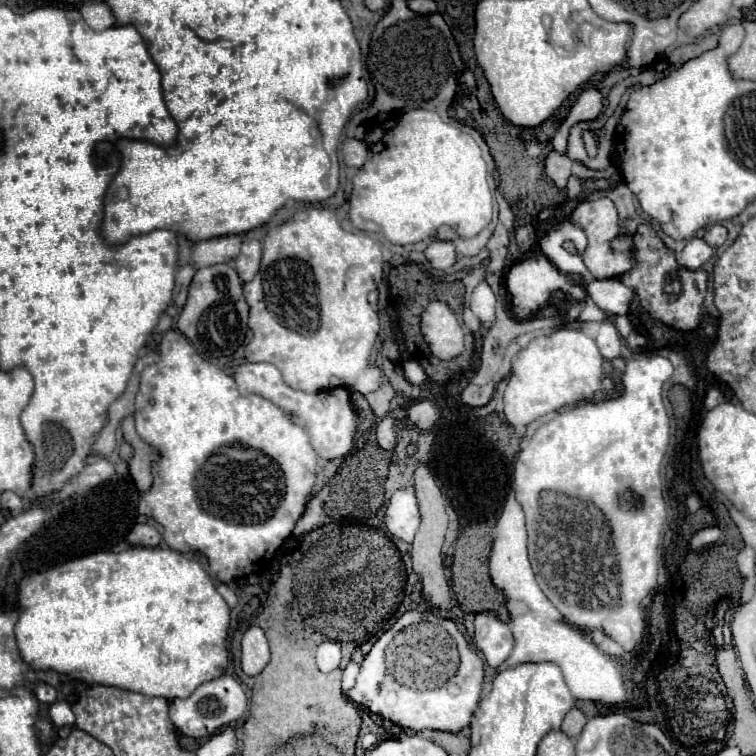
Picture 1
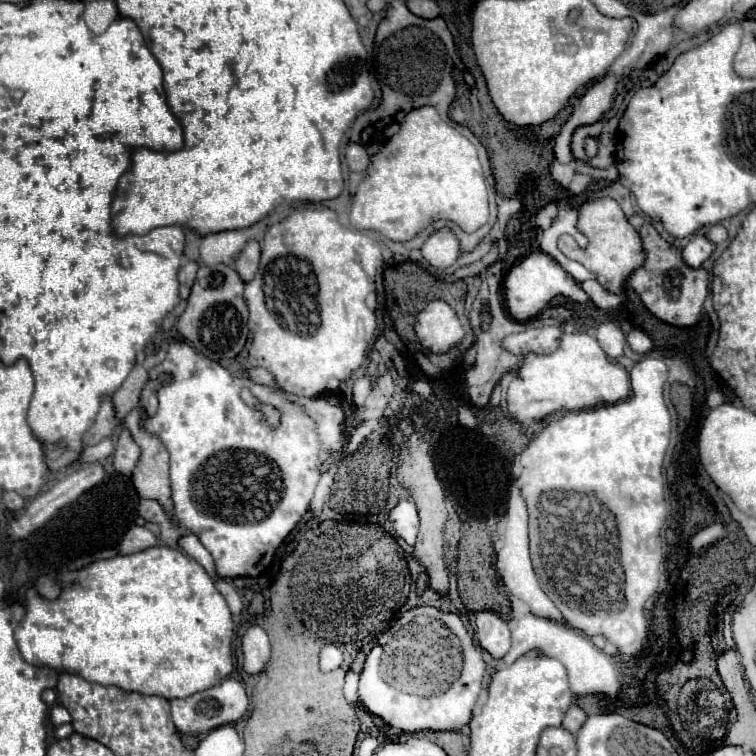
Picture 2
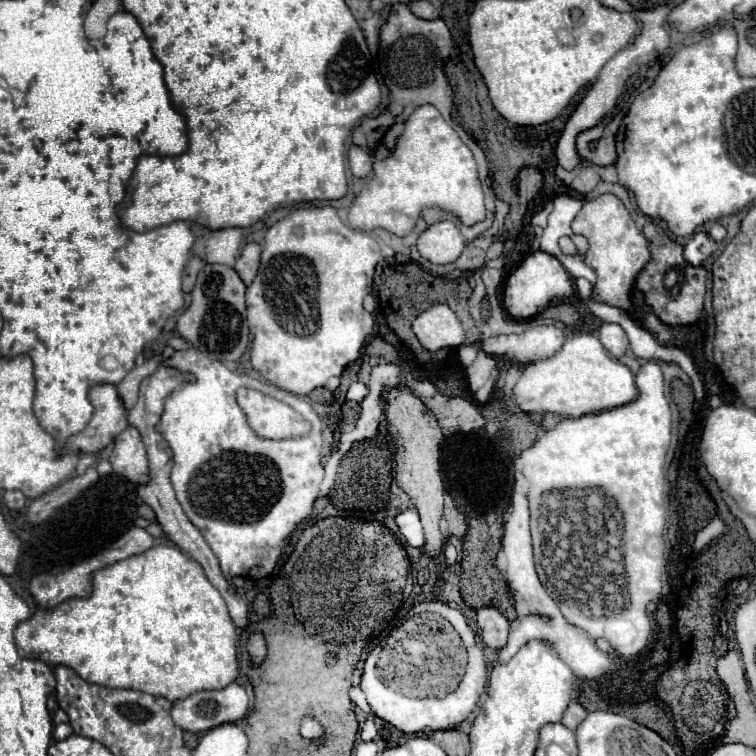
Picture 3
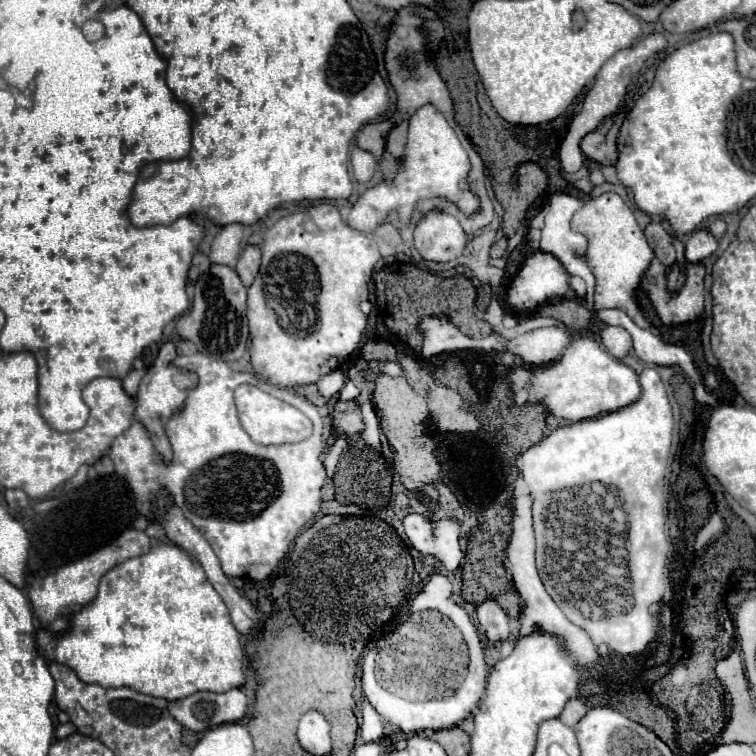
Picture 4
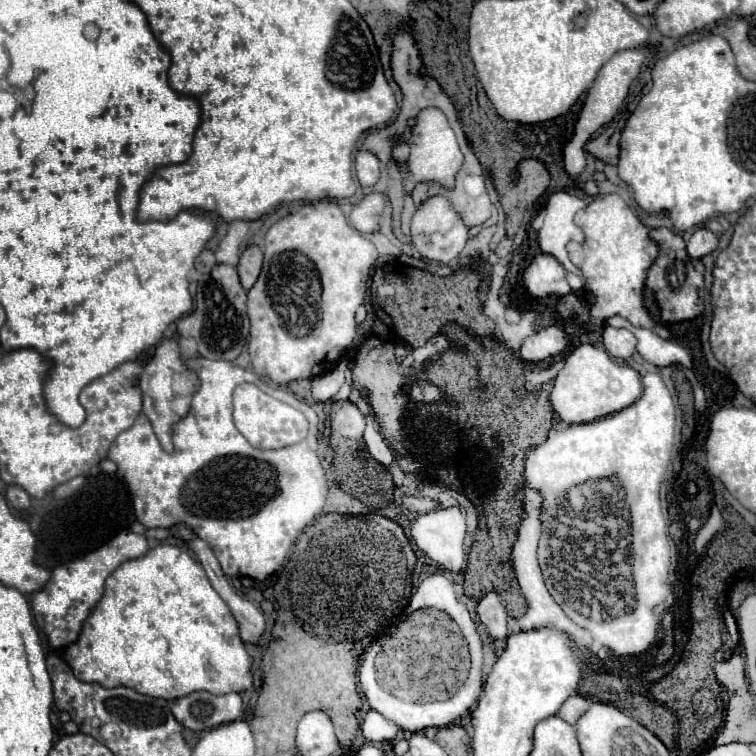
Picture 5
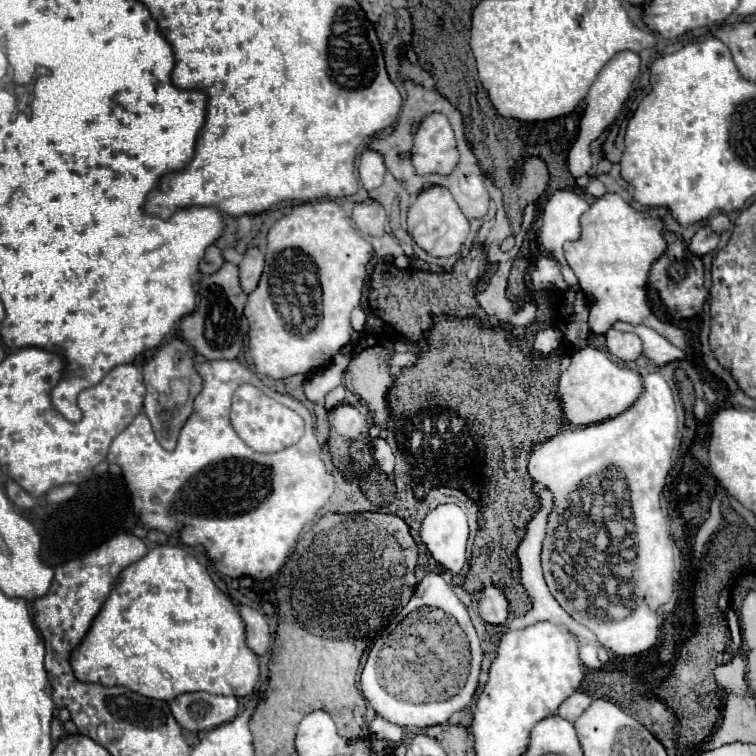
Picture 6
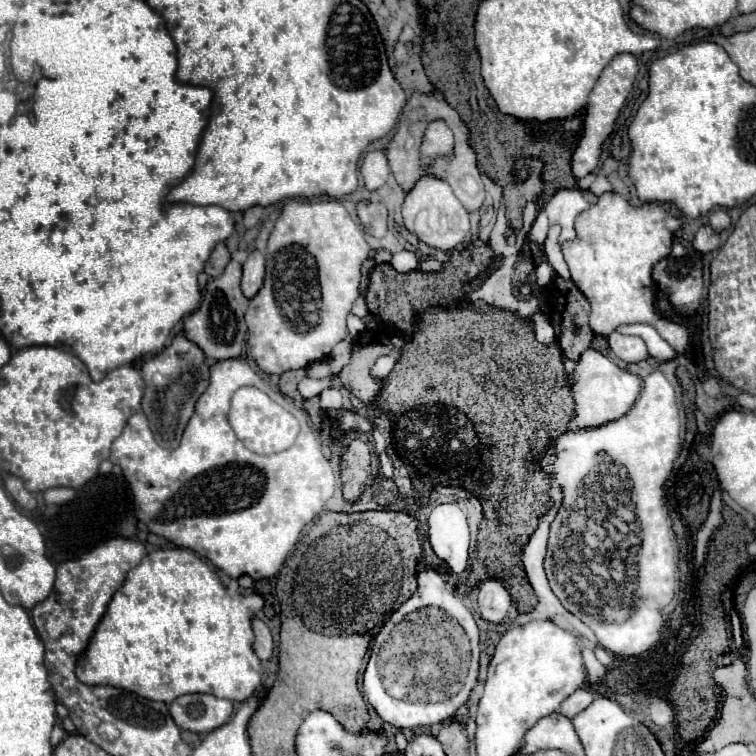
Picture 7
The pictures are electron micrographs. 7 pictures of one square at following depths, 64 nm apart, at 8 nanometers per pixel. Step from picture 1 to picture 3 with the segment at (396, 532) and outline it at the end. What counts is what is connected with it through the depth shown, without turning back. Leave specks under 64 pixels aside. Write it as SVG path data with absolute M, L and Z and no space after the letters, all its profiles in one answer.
M406 508L402 512L396 514L394 518L396 526L400 528L402 536L406 538L406 542L414 548L422 548L424 544L424 536L422 536L422 524L420 524L420 518L418 518L418 512L416 508Z

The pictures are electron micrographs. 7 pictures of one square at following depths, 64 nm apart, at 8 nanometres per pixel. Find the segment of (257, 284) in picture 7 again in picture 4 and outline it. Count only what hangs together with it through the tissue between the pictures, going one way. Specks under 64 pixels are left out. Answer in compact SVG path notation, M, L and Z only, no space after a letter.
M246 246L242 256L238 258L238 264L236 264L236 272L246 288L256 278L258 268L260 268L260 248L258 246Z

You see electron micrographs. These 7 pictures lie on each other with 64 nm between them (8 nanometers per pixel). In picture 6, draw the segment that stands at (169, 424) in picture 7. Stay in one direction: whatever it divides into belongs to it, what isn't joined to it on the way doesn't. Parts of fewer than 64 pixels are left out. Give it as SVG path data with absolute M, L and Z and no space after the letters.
M174 338L162 344L152 360L144 366L144 384L146 384L146 398L144 398L144 412L152 422L158 442L166 450L174 450L180 428L192 414L192 402L202 390L202 378L194 370L194 354L190 348L184 346L180 338Z

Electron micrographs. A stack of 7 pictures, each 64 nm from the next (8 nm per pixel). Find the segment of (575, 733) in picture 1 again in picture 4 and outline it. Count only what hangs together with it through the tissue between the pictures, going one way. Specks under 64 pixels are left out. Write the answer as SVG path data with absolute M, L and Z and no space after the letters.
M572 698L572 700L568 700L564 712L560 714L560 720L562 720L564 724L568 724L570 728L574 728L574 726L584 718L586 712L588 712L588 706L586 706L580 698Z

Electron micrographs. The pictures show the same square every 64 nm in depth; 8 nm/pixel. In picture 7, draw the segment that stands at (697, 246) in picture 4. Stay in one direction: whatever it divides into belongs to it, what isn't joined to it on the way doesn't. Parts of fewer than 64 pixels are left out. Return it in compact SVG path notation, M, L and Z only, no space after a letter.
M702 226L696 236L694 236L694 242L692 242L694 250L700 252L700 254L706 254L706 252L712 252L720 246L720 234L716 230L712 230L710 226Z

